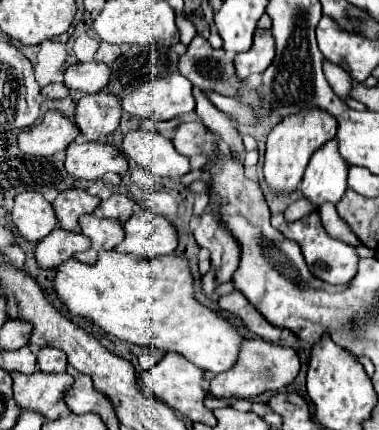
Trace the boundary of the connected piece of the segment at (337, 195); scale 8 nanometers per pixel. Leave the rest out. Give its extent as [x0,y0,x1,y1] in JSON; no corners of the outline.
[302,140,348,206]

